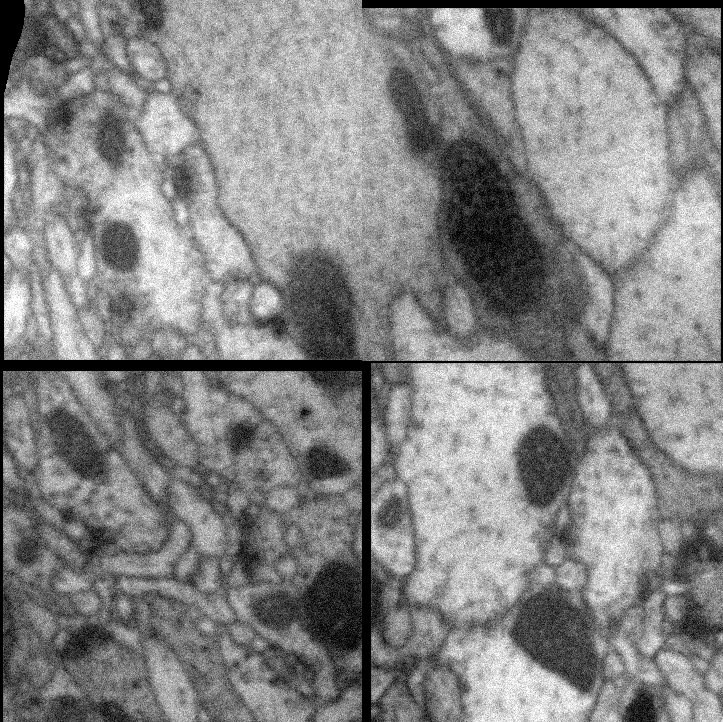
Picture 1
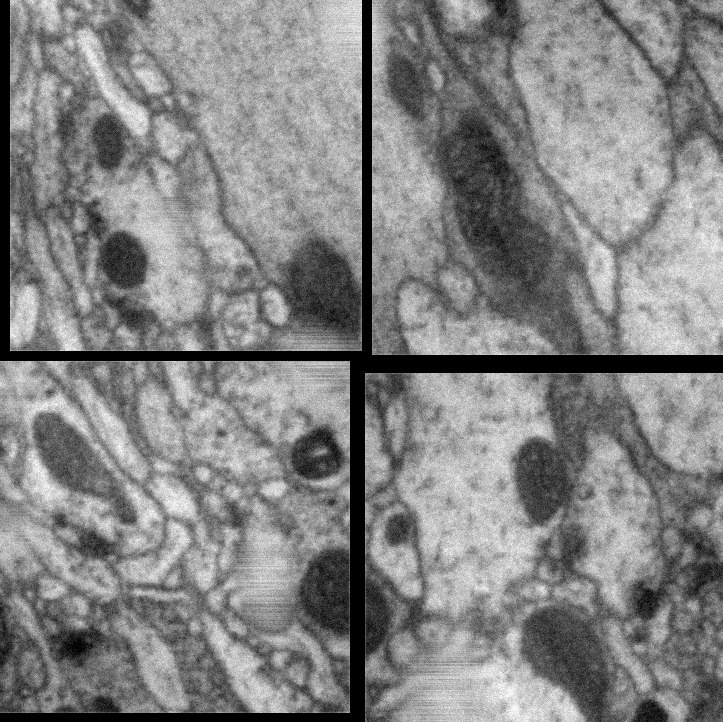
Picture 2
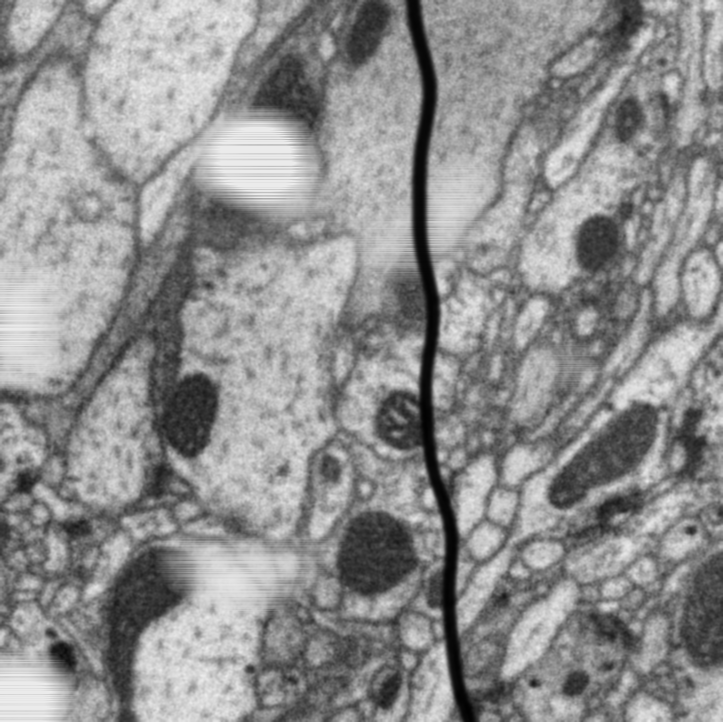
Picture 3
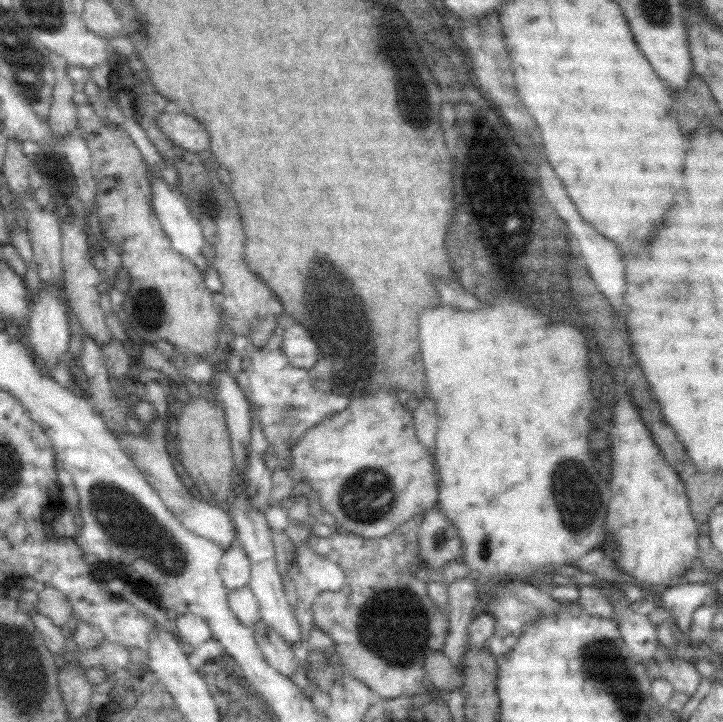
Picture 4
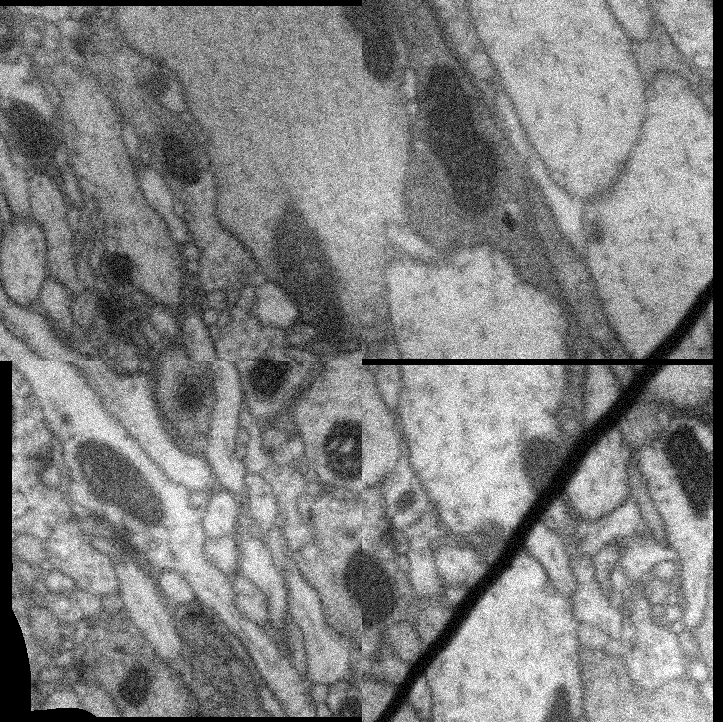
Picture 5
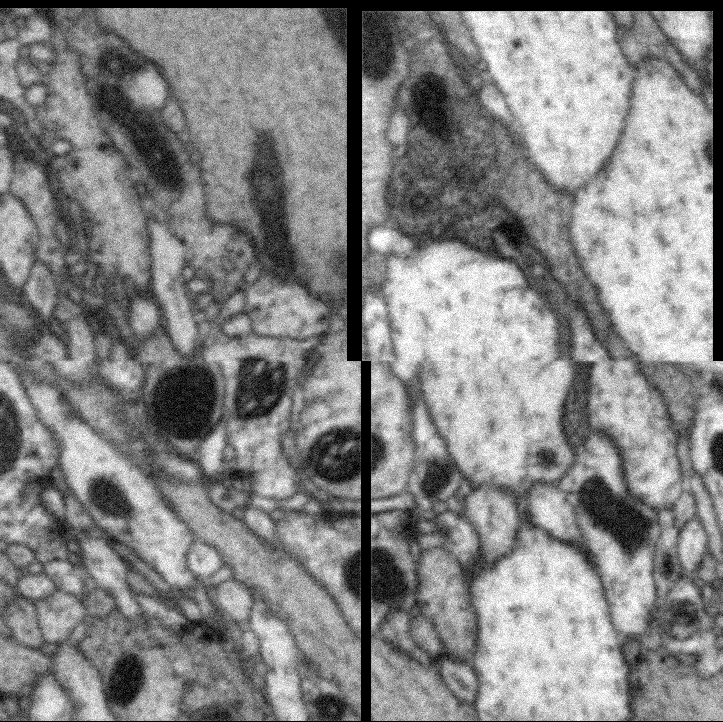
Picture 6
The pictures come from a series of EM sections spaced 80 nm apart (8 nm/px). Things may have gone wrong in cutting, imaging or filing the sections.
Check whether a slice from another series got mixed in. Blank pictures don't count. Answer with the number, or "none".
none

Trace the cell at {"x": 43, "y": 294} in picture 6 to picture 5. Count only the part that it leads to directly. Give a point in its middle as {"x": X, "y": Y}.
{"x": 53, "y": 298}

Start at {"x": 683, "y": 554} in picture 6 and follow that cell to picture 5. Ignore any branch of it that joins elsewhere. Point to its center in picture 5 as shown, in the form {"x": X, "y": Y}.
{"x": 644, "y": 552}

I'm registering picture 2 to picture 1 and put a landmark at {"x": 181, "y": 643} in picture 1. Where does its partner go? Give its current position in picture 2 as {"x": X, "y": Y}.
{"x": 177, "y": 647}

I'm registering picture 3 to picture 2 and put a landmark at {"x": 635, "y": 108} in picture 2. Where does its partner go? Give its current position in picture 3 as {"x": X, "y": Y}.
{"x": 117, "y": 65}

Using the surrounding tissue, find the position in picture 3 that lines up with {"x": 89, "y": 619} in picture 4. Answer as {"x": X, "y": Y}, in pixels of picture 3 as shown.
{"x": 648, "y": 548}

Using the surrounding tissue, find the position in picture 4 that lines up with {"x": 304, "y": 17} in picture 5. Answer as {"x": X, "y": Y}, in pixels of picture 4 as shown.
{"x": 328, "y": 52}

